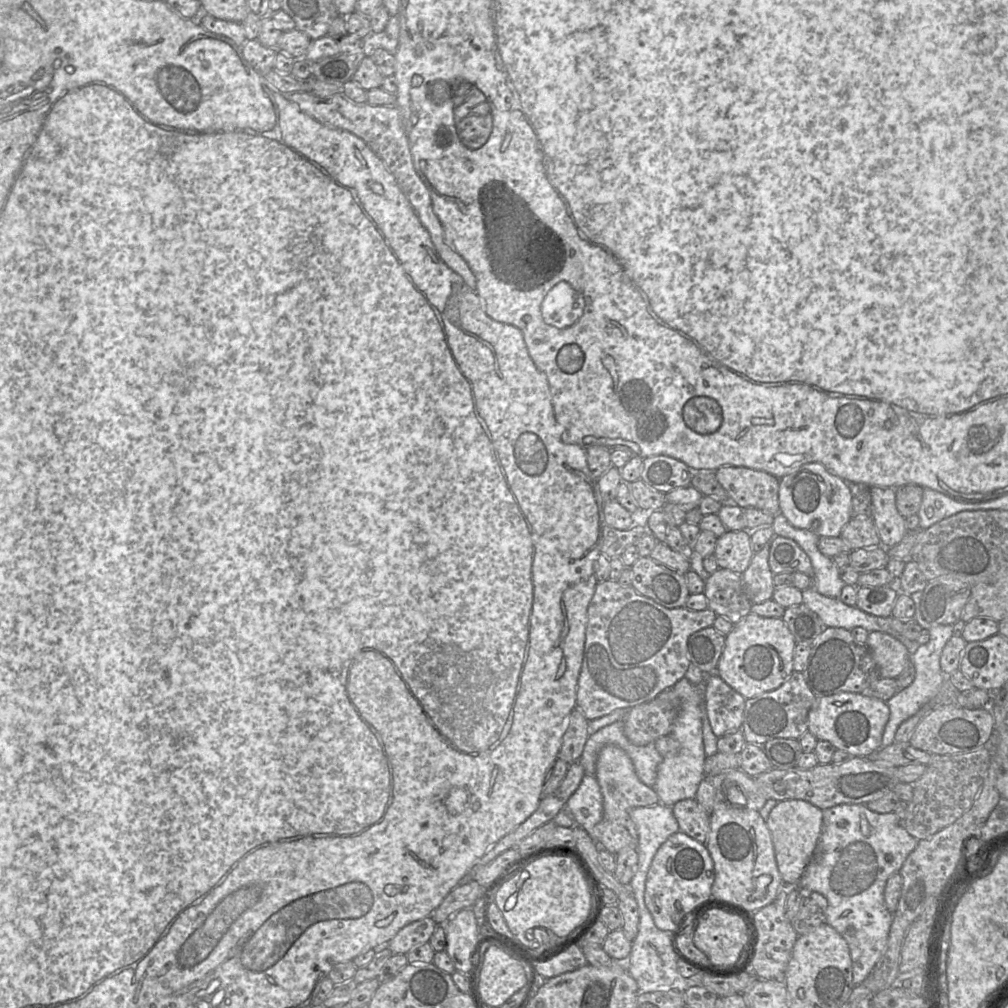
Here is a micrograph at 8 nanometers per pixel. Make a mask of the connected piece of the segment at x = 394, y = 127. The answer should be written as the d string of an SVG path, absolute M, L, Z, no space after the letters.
M295 92L287 96L290 101L297 104L303 112L316 121L350 132L361 138L371 148L386 165L406 195L421 224L430 234L432 243L442 261L474 289L476 281L473 272L464 258L449 243L444 227L433 210L430 192L415 170L409 139L397 106L378 106L368 103L355 104L342 93L331 97L318 97L311 92Z

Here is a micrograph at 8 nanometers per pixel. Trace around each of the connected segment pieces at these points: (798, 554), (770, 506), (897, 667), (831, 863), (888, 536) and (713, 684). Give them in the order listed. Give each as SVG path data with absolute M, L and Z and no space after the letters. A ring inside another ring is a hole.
M773 537L768 562L773 574L801 572L813 579L814 570L809 556L790 538Z
M722 466L715 471L715 476L726 490L729 503L740 508L754 507L772 515L780 513L777 477L744 466Z
M869 632L866 645L876 663L880 678L896 679L911 664L907 648L893 636Z
M840 804L823 810L822 832L816 852L797 887L804 892L818 892L827 899L825 922L848 943L854 986L861 984L869 976L886 948L893 919L893 914L887 909L884 900L886 882L892 874L899 872L918 841L902 827L902 821L894 812L879 814L868 809L865 804ZM862 817L870 824L868 835L864 835L860 830Z
M865 487L872 502L872 518L880 537L880 546L891 548L907 533L905 518L896 506L896 490L890 487Z
M717 674L705 676L704 707L713 733L719 738L741 730L746 698Z

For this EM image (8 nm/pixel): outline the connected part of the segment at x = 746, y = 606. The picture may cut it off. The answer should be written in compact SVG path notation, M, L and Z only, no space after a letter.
M718 568L705 581L704 594L708 608L736 624L751 613L752 603L748 599L740 574Z

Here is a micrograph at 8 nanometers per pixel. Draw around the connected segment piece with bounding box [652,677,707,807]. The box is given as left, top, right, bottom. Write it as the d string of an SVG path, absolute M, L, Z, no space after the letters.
M684 677L673 687L667 689L672 689L681 701L679 713L672 726L672 732L667 735L672 736L679 742L679 751L675 756L663 757L662 762L657 767L656 781L652 788L657 793L660 803L672 807L680 800L695 799L698 787L704 779L704 763L707 757L704 750L702 731L703 687L694 686Z

